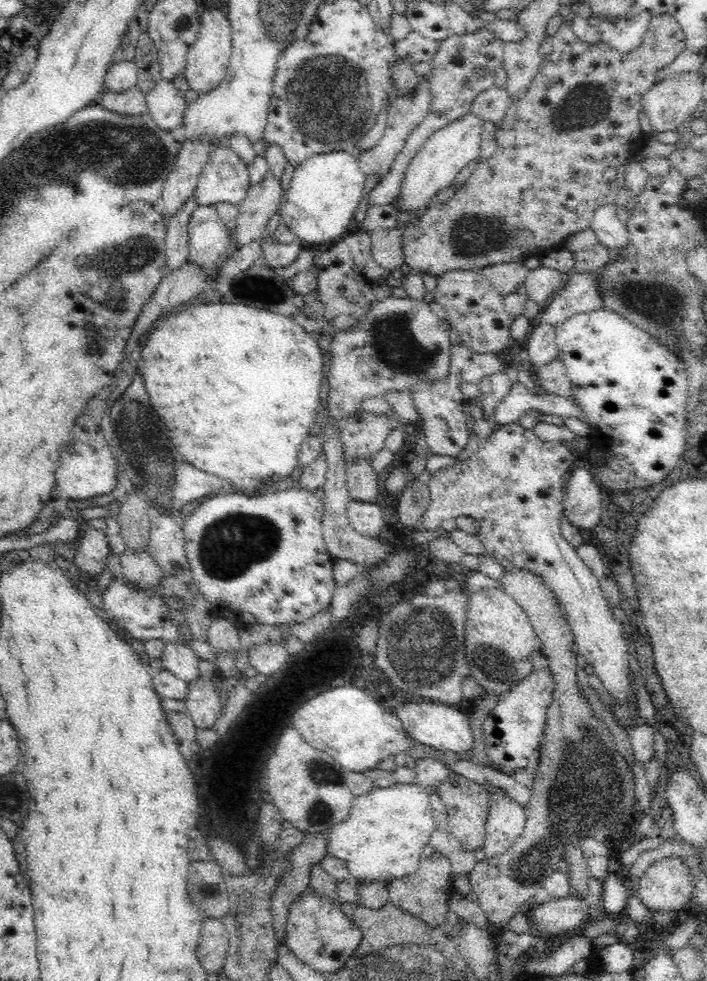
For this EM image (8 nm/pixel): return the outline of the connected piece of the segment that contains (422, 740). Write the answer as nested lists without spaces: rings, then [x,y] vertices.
[[[402,702],[396,705],[396,716],[401,720],[404,731],[414,742],[434,750],[450,752],[468,752],[474,744],[474,734],[464,710],[456,710],[450,705],[432,702]]]

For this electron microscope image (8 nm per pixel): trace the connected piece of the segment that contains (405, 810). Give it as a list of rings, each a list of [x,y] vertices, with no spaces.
[[[396,783],[389,787],[374,786],[366,794],[353,798],[349,817],[325,832],[327,853],[340,858],[349,870],[350,881],[366,884],[366,882],[388,882],[409,875],[418,868],[423,857],[422,851],[428,844],[435,830],[432,809],[430,809],[431,790],[416,784]]]

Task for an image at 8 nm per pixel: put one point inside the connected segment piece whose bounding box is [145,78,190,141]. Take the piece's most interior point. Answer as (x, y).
(167, 104)

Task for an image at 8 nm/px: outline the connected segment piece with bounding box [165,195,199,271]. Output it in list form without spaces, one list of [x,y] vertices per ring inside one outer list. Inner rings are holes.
[[[194,195],[190,196],[186,202],[171,217],[165,221],[166,230],[166,271],[175,270],[187,264],[188,261],[188,220],[190,214],[198,208],[198,203],[194,201]]]

